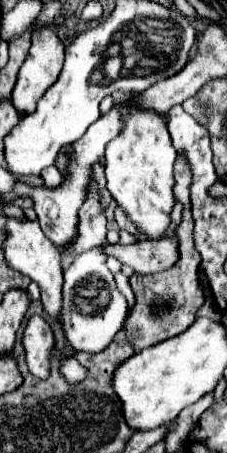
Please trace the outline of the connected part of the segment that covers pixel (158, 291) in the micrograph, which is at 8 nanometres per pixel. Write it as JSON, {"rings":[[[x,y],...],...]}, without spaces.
{"rings":[[[177,160],[175,162],[175,200],[179,200],[185,210],[183,210],[183,220],[181,224],[177,226],[175,234],[179,238],[179,262],[175,264],[175,268],[169,268],[167,272],[159,272],[159,274],[133,274],[129,278],[131,282],[131,290],[135,294],[135,306],[131,310],[131,314],[127,316],[125,320],[125,336],[127,336],[127,342],[135,348],[135,352],[141,352],[143,348],[149,348],[149,346],[155,346],[167,338],[173,338],[181,332],[185,332],[197,318],[197,308],[203,304],[203,292],[199,288],[199,282],[197,282],[197,270],[199,270],[199,252],[195,250],[195,244],[193,244],[193,220],[191,220],[191,208],[189,208],[189,192],[187,192],[187,184],[191,184],[191,172],[187,172],[187,164],[183,164],[183,160]]]}

